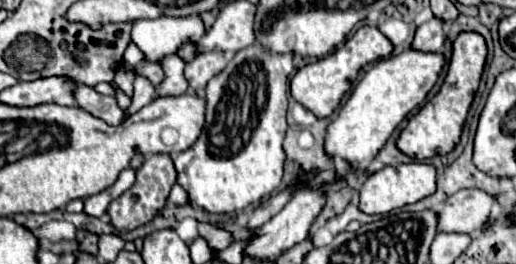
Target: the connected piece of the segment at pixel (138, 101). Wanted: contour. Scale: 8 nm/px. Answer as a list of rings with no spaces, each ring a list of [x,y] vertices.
[[[135,75],[135,93],[133,93],[131,105],[125,109],[125,119],[137,113],[141,107],[145,107],[153,99],[153,93],[155,93],[155,87],[151,85],[151,81],[141,75]]]

